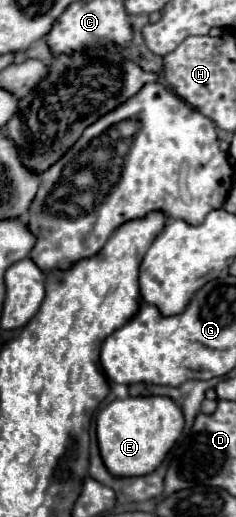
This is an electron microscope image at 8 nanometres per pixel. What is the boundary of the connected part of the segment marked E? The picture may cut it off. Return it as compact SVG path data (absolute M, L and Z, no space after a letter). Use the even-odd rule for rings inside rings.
M149 395L115 399L97 415L97 441L101 457L107 469L117 477L137 477L153 473L161 465L173 443L179 439L183 425L185 419L181 407L169 397Z

